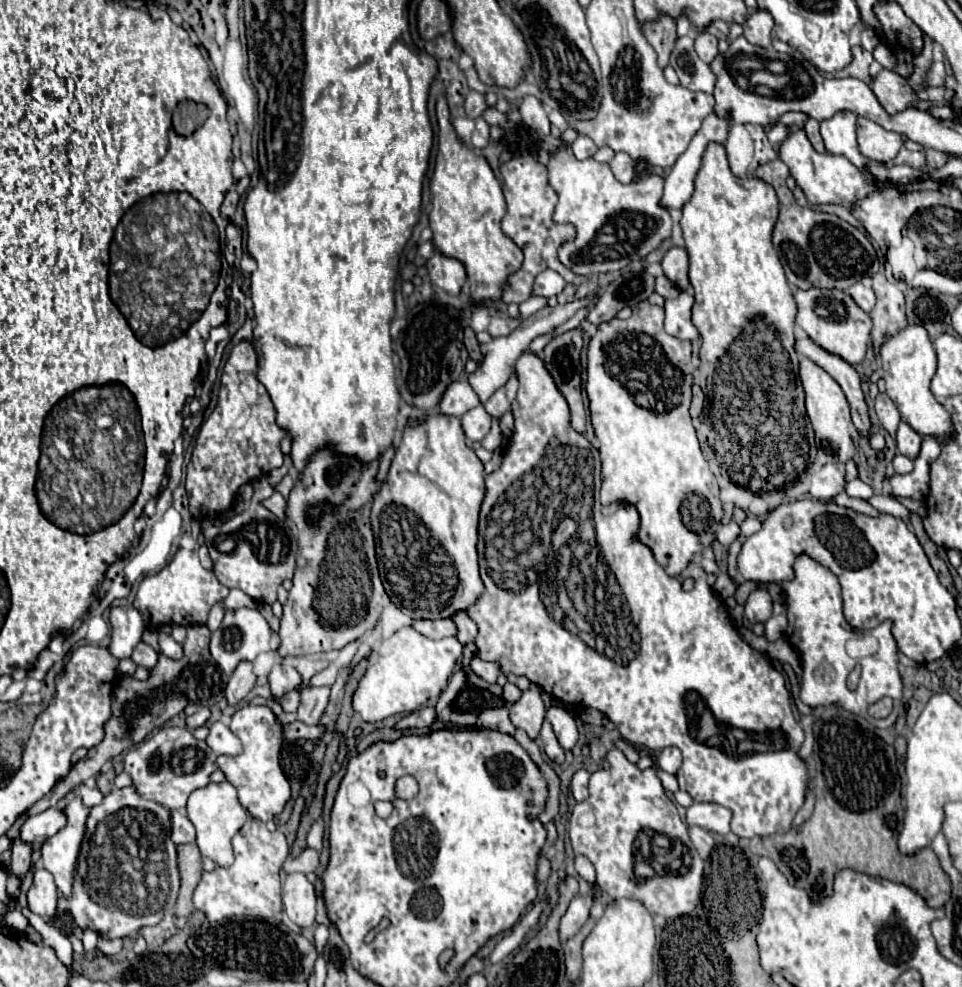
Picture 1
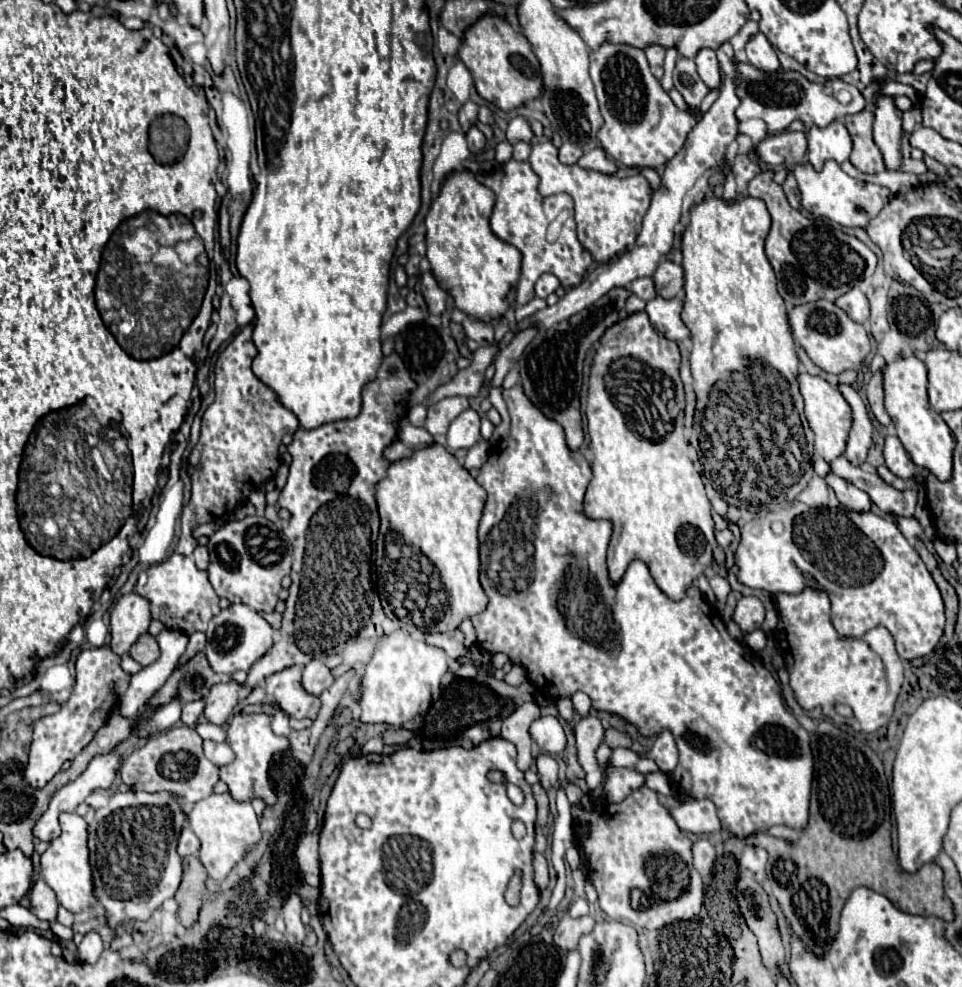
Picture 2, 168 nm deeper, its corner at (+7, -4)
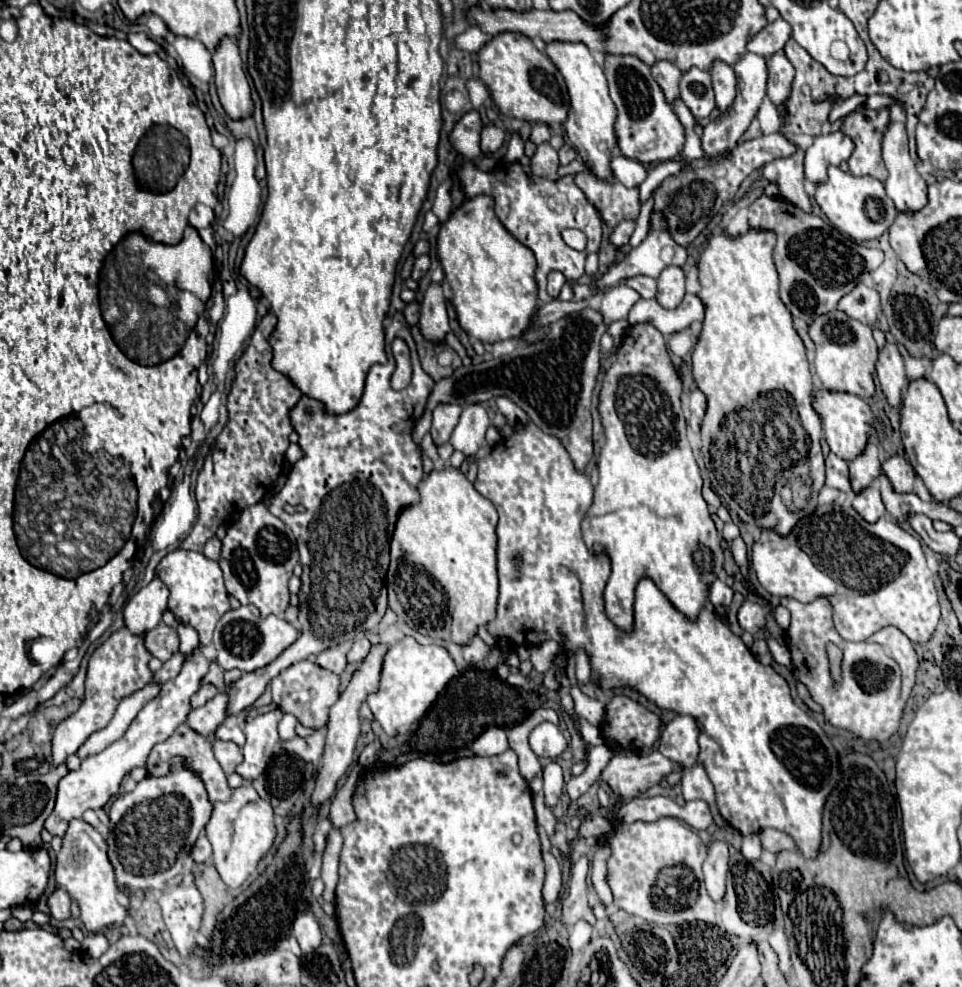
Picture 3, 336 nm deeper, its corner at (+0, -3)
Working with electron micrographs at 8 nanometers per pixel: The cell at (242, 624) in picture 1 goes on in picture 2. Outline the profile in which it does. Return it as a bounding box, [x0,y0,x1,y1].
[205,605,273,677]

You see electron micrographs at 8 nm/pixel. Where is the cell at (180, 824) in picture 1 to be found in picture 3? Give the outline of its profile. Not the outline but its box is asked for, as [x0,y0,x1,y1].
[192,832,212,864]

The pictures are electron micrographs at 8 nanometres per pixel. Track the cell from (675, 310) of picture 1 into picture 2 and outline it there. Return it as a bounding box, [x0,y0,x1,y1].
[645,297,689,341]

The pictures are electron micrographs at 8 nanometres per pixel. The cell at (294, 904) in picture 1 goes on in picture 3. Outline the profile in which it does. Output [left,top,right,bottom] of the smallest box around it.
[291,912,320,954]

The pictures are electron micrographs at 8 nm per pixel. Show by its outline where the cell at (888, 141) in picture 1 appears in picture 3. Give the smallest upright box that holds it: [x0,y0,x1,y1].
[840,108,890,182]

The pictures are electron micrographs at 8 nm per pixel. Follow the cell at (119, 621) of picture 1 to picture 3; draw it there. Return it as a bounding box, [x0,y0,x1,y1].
[124,576,168,634]

